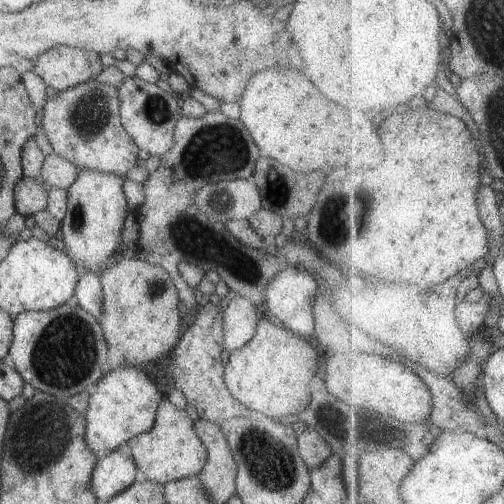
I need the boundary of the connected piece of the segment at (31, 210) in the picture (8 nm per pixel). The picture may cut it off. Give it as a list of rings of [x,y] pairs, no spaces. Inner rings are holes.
[[[22,176],[14,186],[14,210],[24,217],[45,211],[47,195],[45,186],[37,184],[33,177]]]

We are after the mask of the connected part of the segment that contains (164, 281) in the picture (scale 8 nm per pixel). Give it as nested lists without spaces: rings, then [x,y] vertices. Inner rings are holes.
[[[127,255],[120,262],[109,265],[99,274],[102,286],[102,312],[97,322],[102,328],[102,333],[106,344],[117,345],[124,354],[123,364],[135,365],[153,362],[171,352],[176,346],[181,331],[184,330],[184,324],[179,323],[179,297],[171,277],[160,267],[143,261],[140,256]]]

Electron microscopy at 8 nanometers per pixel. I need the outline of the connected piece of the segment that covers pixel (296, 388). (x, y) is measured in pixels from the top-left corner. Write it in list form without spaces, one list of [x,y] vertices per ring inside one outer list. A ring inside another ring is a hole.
[[[259,317],[253,338],[229,353],[224,367],[225,386],[245,408],[270,419],[296,415],[307,406],[307,400],[317,385],[320,367],[317,350],[321,349],[311,340],[296,335],[271,317]]]

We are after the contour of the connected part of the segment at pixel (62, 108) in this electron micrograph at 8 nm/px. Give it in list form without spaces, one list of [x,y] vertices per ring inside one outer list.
[[[89,79],[46,98],[42,126],[52,151],[78,169],[91,169],[127,179],[127,171],[137,162],[136,144],[120,123],[117,87]]]

